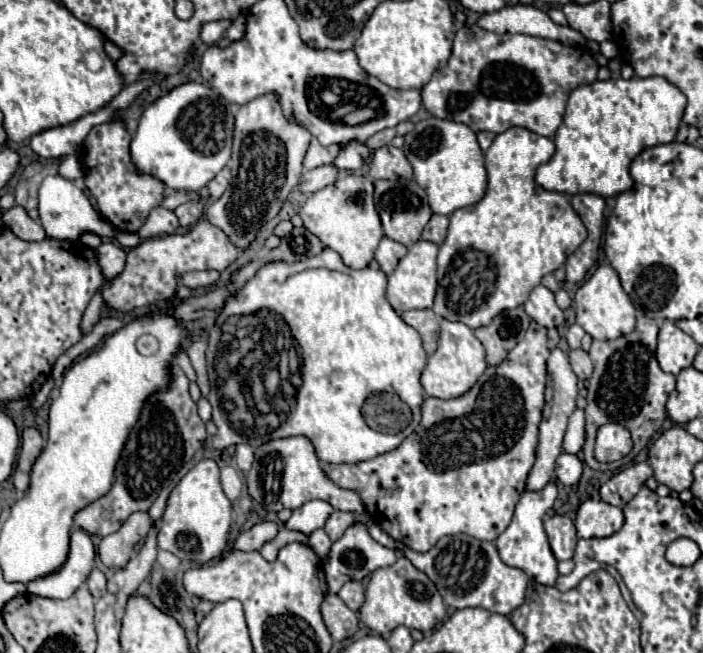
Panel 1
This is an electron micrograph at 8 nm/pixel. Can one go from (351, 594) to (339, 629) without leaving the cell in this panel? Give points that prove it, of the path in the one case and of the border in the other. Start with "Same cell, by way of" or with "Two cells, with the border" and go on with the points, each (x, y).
Two cells, with the border (337, 594), (344, 601), (344, 604), (346, 604), (346, 606), (350, 608), (350, 610), (353, 610), (354, 612), (358, 613)

